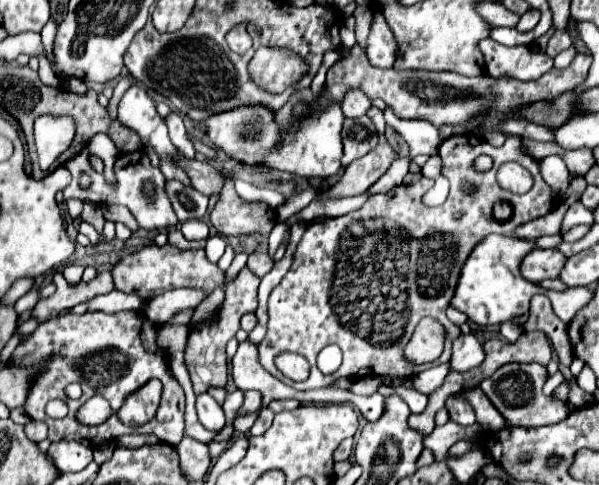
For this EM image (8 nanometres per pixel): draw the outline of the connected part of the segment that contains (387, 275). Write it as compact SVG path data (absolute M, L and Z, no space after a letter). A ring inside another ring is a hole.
M472 133L454 135L440 145L438 153L444 161L442 173L450 181L450 195L444 205L426 207L422 203L424 193L434 185L432 179L422 177L414 185L398 185L386 195L368 197L366 205L356 211L358 219L354 221L362 221L364 217L394 217L396 223L404 231L408 231L408 249L406 235L402 235L402 231L398 231L398 227L394 227L390 219L374 219L374 231L368 229L364 237L354 237L350 227L346 227L344 233L334 233L334 219L316 221L306 229L302 241L298 243L290 271L268 297L268 333L258 345L258 353L262 367L270 375L294 389L306 391L328 387L338 377L358 379L366 375L376 375L410 379L416 377L420 371L442 365L450 359L452 341L458 339L462 331L458 325L450 323L450 319L446 317L446 307L454 297L460 271L470 251L490 233L512 235L516 227L554 211L554 199L552 189L540 175L538 161L530 155L524 155L520 137L508 137L502 147L492 147L488 141ZM478 155L490 155L494 159L494 167L484 175L478 175L472 169L472 161ZM506 161L516 161L532 173L534 187L530 189L530 193L514 195L500 189L500 185L496 183L496 171ZM464 183L472 185L472 193L464 191ZM498 201L506 201L512 205L512 215L504 223L496 221L492 215L494 203ZM454 213L462 213L462 217L456 219ZM372 233L380 233L380 251L378 241L372 237ZM402 251L406 251L406 257L386 257L402 255ZM422 317L438 319L446 327L448 337L440 359L436 359L434 363L414 365L404 357L404 347ZM330 343L336 343L342 349L344 361L336 373L322 375L316 367L316 355ZM280 353L298 353L306 357L310 363L310 377L298 383L282 375L274 363L276 355Z

